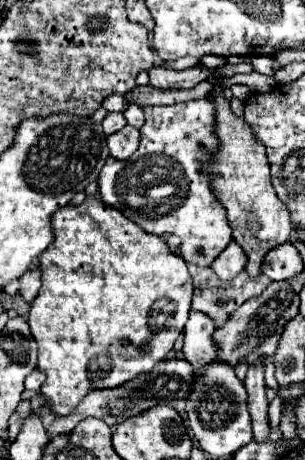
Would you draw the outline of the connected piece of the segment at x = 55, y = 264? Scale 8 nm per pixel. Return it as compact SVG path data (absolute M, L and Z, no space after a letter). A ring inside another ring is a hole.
M96 195L86 197L80 205L66 205L60 211L56 211L54 217L52 217L52 229L54 229L54 243L50 243L50 247L40 255L42 287L40 287L38 297L34 299L34 303L30 307L28 323L30 323L32 337L38 343L38 369L42 373L46 373L46 381L42 385L42 395L46 397L46 401L50 403L50 407L56 415L68 415L70 411L74 411L74 407L80 403L80 399L88 391L118 387L120 383L132 381L136 375L150 371L156 363L160 363L166 357L168 351L172 351L174 341L180 335L180 319L188 319L194 287L192 287L192 277L188 273L188 267L186 267L184 259L176 253L172 253L164 239L146 233L142 227L132 223L128 217L124 217L120 211L116 211L114 207L104 205L102 199L98 199ZM154 305L156 305L156 327L150 325L150 317L154 315L154 311L152 311Z

